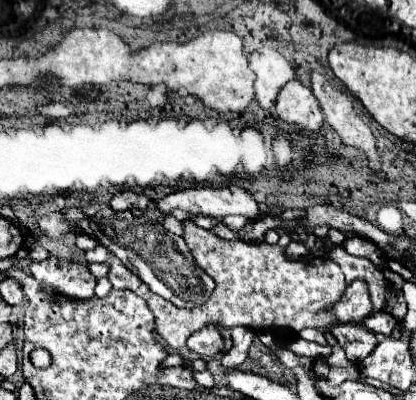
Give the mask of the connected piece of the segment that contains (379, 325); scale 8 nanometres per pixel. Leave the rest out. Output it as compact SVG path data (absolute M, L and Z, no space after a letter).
M377 311L377 313L369 315L367 319L363 319L361 325L363 325L365 329L369 329L371 333L383 337L383 335L391 335L391 333L393 333L397 321L399 321L399 319L395 319L393 315L385 313L385 311Z

